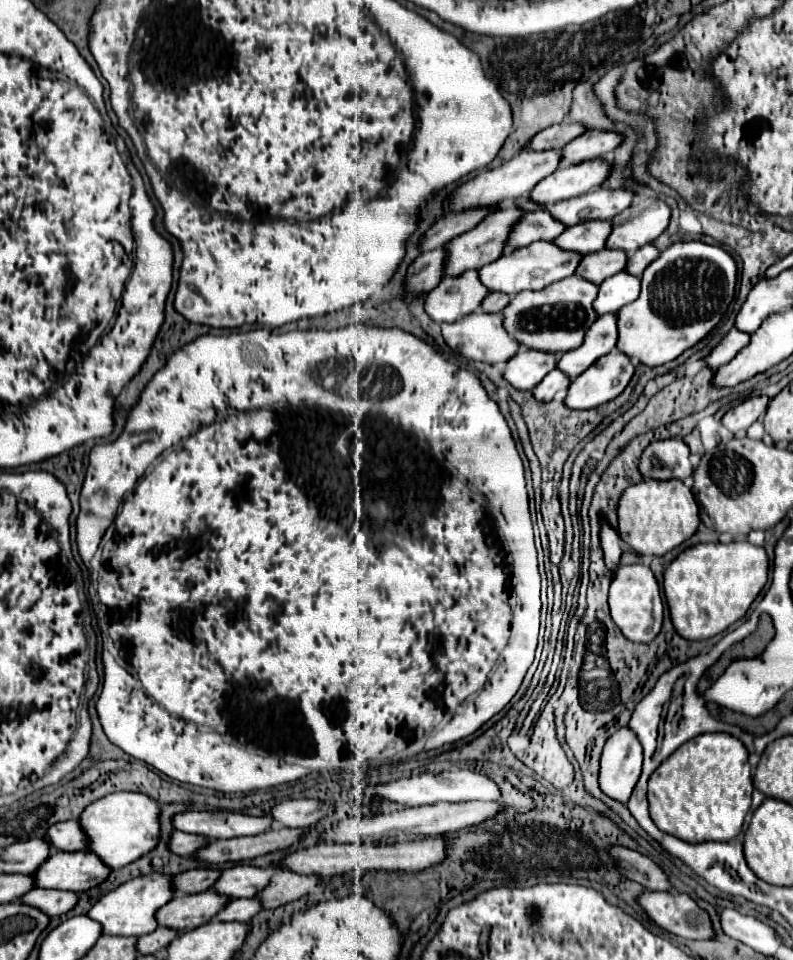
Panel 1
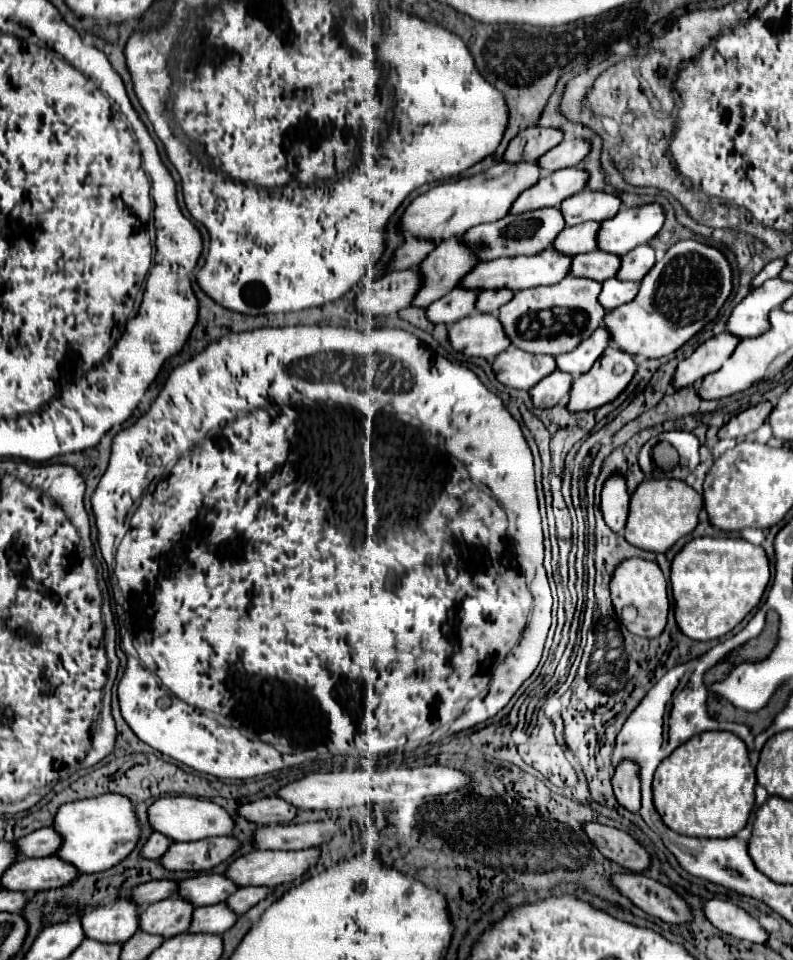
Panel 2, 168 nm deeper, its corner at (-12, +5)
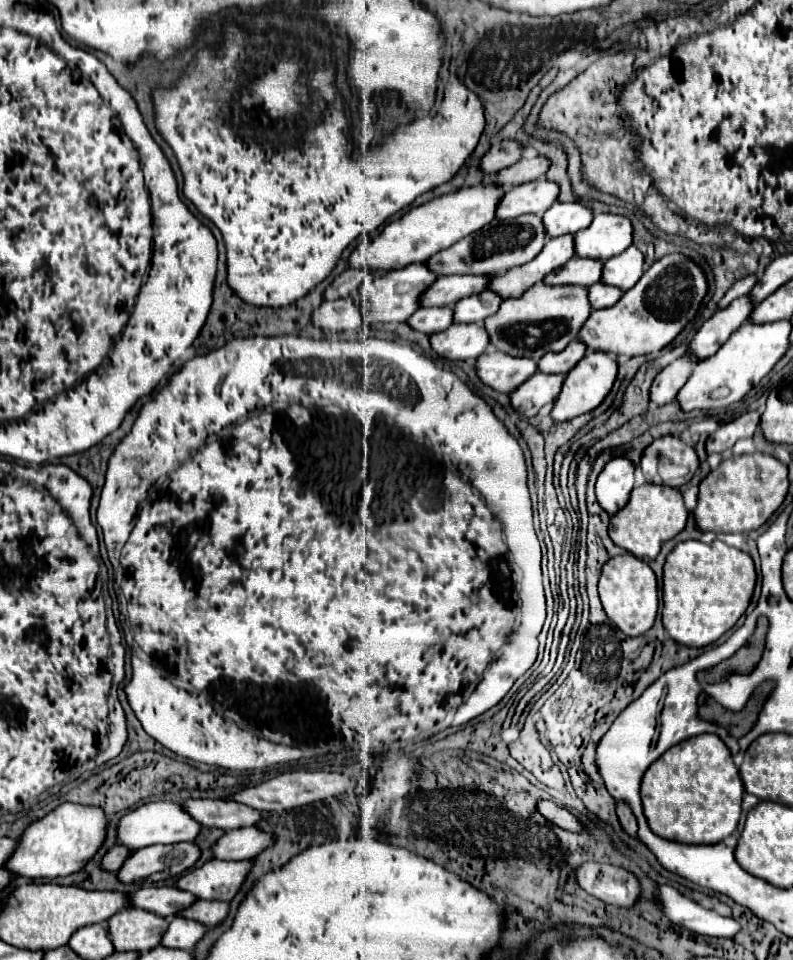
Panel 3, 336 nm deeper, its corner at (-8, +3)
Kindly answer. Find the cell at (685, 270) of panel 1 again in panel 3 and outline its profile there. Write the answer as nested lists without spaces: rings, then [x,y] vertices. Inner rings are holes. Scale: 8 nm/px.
[[[681,252],[667,254],[659,258],[615,306],[593,310],[585,328],[581,328],[581,338],[591,350],[627,356],[655,356],[697,316],[707,290],[707,276],[695,260]]]

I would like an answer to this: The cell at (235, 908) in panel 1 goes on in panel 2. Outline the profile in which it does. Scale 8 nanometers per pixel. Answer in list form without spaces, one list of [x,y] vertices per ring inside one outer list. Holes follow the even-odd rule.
[[[213,904],[213,906],[199,906],[193,910],[193,924],[189,926],[189,934],[223,934],[229,930],[237,920],[237,914],[229,912],[225,904]]]

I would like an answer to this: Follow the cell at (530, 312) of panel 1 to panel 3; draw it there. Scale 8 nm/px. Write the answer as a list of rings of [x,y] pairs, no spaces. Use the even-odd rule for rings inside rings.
[[[543,280],[533,284],[519,298],[503,300],[501,308],[485,320],[485,330],[489,332],[491,344],[509,352],[511,356],[525,356],[539,360],[547,352],[561,352],[569,342],[579,340],[579,332],[585,320],[591,316],[591,302],[587,298],[585,286],[549,286]]]

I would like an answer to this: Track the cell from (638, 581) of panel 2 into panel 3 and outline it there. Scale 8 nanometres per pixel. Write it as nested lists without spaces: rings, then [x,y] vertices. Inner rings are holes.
[[[623,554],[611,558],[603,566],[603,574],[599,580],[599,596],[605,614],[615,622],[615,626],[627,636],[641,636],[655,624],[659,610],[659,590],[655,572],[647,562],[639,560],[633,554]]]

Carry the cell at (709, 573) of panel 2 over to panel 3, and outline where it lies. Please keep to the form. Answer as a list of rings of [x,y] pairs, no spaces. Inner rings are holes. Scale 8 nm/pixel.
[[[719,540],[713,544],[679,542],[663,566],[663,626],[667,634],[693,648],[713,644],[745,614],[755,582],[755,564],[747,552]]]

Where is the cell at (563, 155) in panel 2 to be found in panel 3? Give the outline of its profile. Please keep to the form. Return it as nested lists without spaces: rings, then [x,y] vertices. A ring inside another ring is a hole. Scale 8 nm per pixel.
[[[533,156],[533,158],[523,158],[519,160],[517,164],[497,172],[495,176],[495,182],[501,184],[503,188],[513,188],[513,186],[519,186],[523,182],[533,182],[537,178],[543,178],[547,174],[551,166],[551,160],[545,158],[545,156]]]

